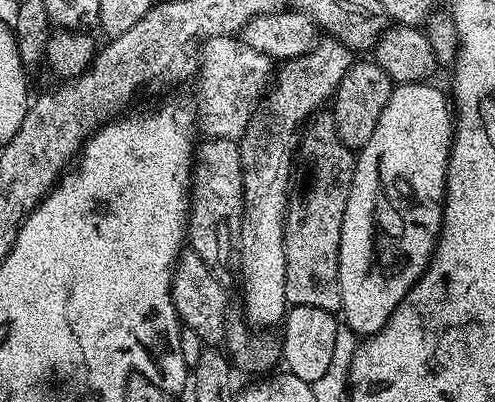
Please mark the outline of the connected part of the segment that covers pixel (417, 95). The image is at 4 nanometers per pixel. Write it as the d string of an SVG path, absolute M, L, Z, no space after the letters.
M413 81L410 85L395 84L391 88L390 98L380 111L376 131L372 131L372 139L357 150L348 207L344 207L344 223L340 231L340 317L354 334L378 333L406 292L430 266L430 257L442 230L442 203L446 199L446 172L453 142L454 114L447 94L445 97L434 83L421 81Z

